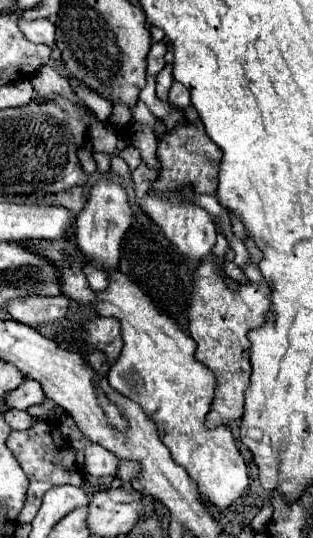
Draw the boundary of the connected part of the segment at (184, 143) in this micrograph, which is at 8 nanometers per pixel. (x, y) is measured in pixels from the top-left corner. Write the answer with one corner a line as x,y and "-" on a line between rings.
184,120
170,134
164,134
158,144
160,158
160,178
152,184
152,190
168,190
178,186
192,186
198,194
216,194
218,186
218,166
222,160
222,150
208,138
204,124
190,124

